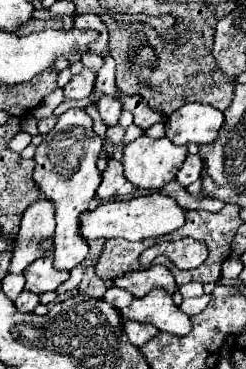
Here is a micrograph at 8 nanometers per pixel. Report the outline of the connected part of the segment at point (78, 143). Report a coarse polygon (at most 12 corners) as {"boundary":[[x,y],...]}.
{"boundary":[[68,109],[38,145],[34,181],[56,205],[54,267],[88,255],[78,217],[100,185],[102,139]]}

